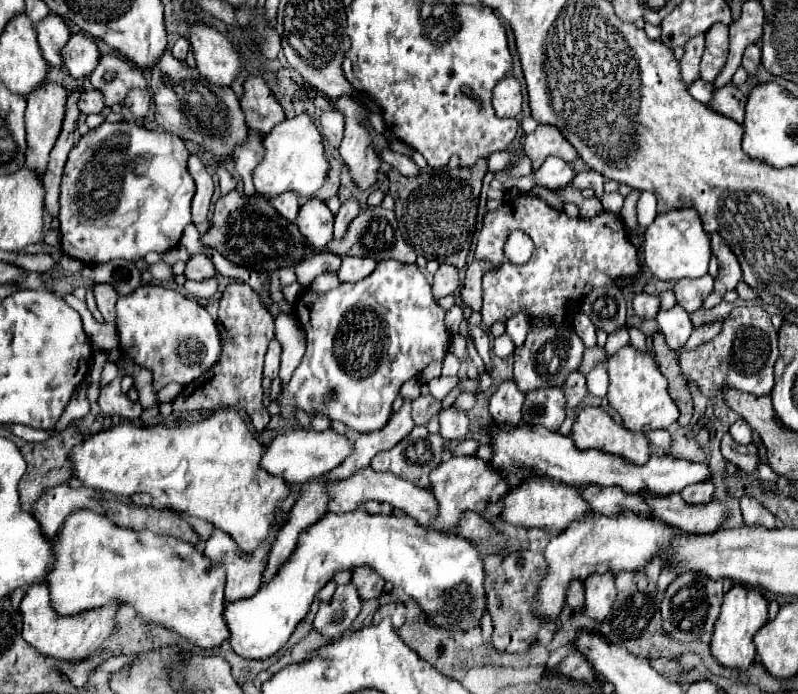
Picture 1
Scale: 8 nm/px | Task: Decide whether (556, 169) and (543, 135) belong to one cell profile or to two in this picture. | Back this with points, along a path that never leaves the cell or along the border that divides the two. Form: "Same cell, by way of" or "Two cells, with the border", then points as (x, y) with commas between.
Two cells, with the border (533, 171), (536, 171), (540, 166), (542, 166), (542, 164), (550, 156), (561, 158), (564, 162), (571, 164)

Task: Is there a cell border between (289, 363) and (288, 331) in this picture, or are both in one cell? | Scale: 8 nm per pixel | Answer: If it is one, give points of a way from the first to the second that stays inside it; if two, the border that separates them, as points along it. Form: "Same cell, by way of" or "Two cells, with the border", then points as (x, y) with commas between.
Same cell, by way of (291, 347)

